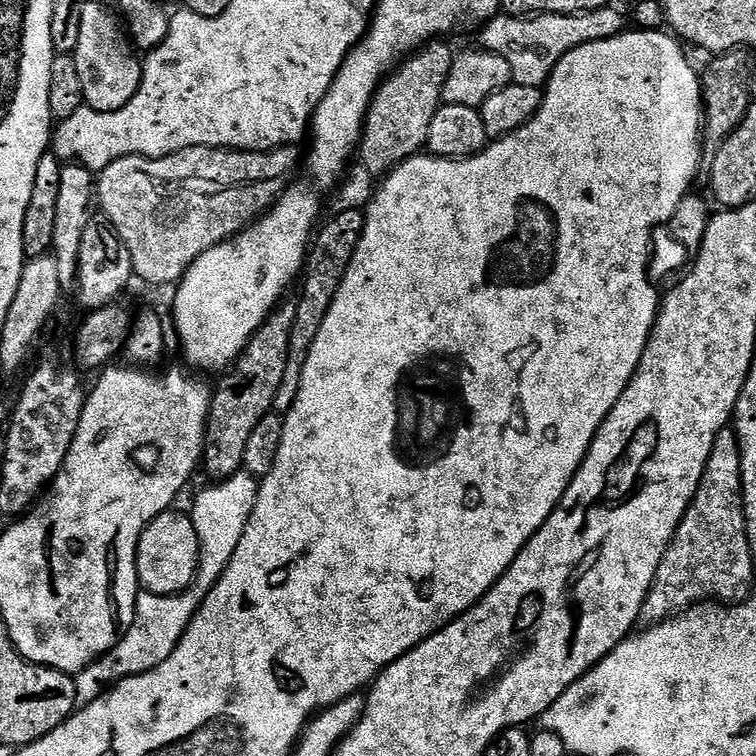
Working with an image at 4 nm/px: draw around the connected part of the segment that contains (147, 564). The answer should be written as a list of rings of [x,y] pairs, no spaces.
[[[161,518],[148,524],[148,529],[140,539],[136,555],[141,589],[160,596],[189,591],[192,588],[191,584],[197,582],[199,573],[200,552],[197,531],[191,526],[183,528],[178,521],[168,519]]]

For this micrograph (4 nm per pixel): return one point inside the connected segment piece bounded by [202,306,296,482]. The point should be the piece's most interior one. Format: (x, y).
(247, 396)

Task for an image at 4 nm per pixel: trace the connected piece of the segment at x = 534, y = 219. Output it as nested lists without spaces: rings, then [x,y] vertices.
[[[520,196],[516,200],[516,212],[512,215],[512,228],[508,228],[508,236],[504,240],[496,240],[492,244],[492,252],[488,252],[488,261],[484,263],[484,284],[488,292],[525,292],[549,284],[560,272],[562,266],[562,245],[560,244],[560,212],[548,204],[548,200],[540,200],[540,196]]]

